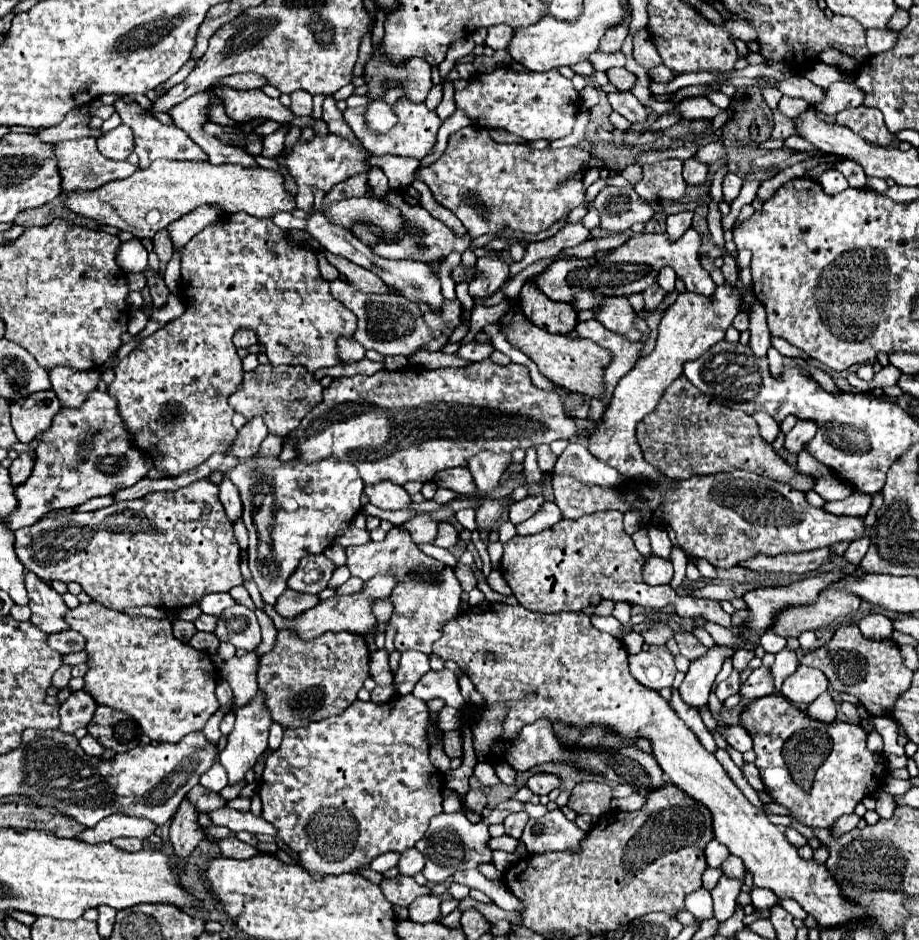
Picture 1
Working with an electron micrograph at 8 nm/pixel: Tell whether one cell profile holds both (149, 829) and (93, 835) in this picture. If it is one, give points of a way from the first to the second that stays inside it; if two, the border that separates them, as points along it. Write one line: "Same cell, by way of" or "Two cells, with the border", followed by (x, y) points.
Same cell, by way of (120, 824)

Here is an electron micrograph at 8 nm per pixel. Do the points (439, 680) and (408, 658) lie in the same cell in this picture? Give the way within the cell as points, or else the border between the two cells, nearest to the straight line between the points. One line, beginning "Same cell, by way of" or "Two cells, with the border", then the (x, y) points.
Two cells, with the border (412, 694), (412, 690), (414, 689), (415, 683), (417, 683), (417, 681), (421, 679), (423, 675), (425, 675), (425, 673), (428, 673), (431, 670)

